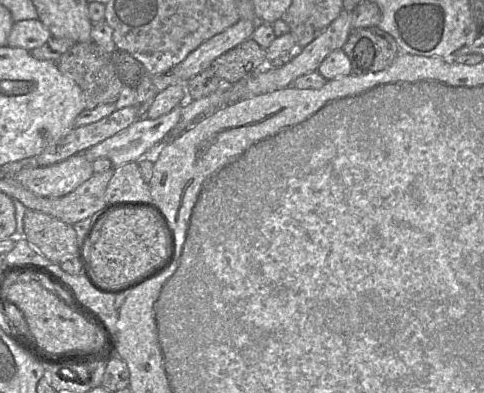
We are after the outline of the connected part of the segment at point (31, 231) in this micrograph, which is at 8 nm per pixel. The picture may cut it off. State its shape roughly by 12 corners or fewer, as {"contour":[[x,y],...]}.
{"contour":[[27,209],[28,243],[52,263],[74,257],[77,234],[54,216]]}

